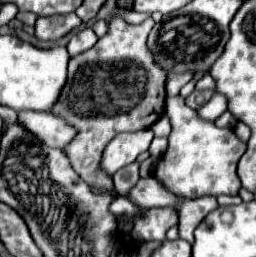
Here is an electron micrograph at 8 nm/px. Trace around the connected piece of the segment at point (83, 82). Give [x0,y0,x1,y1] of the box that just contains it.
[51,16,165,194]

